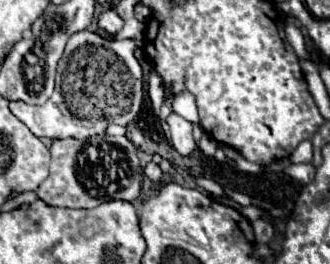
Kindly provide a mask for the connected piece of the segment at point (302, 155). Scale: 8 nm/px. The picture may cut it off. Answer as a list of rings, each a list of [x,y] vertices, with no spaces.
[[[303,141],[295,151],[293,155],[289,157],[291,163],[309,163],[311,161],[311,141]]]

